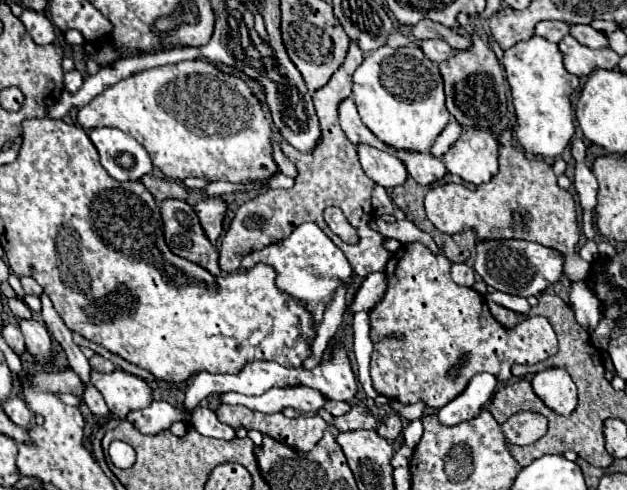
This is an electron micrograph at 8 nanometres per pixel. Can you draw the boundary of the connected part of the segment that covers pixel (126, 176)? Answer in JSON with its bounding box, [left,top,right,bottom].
[90,127,152,181]

